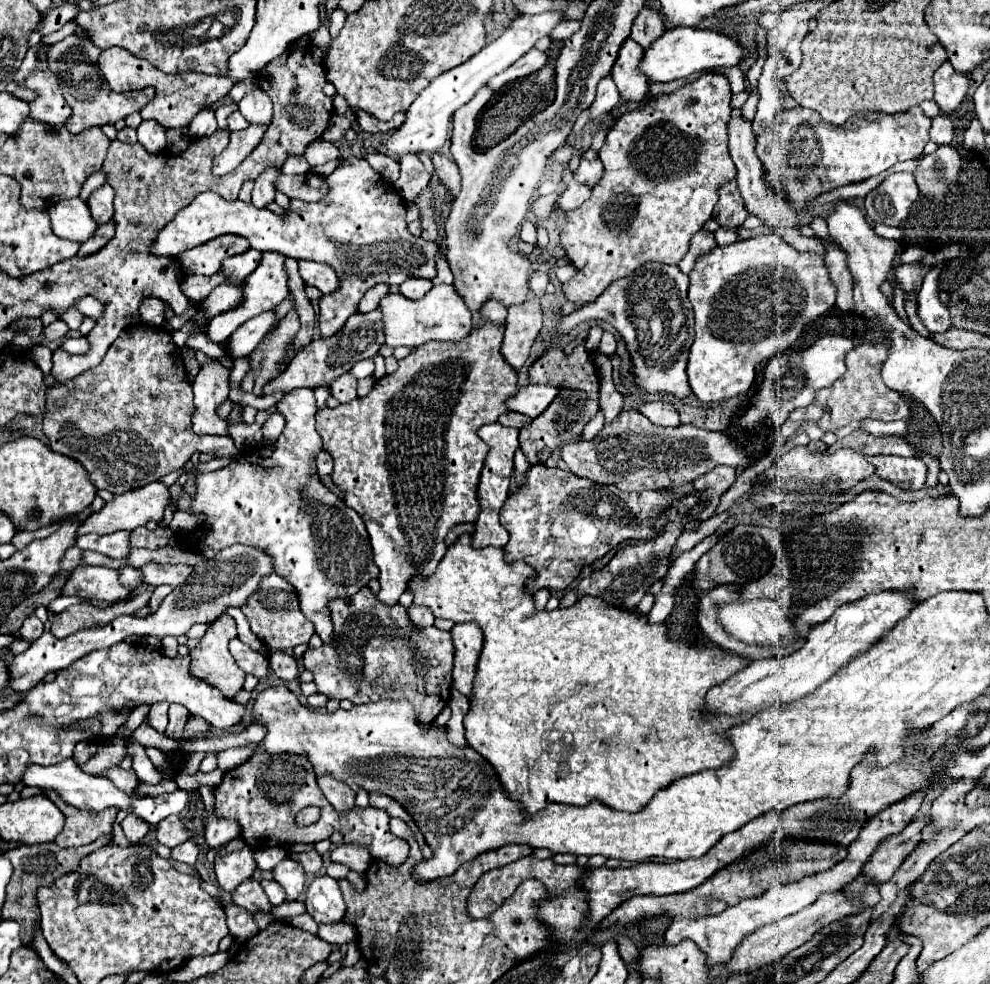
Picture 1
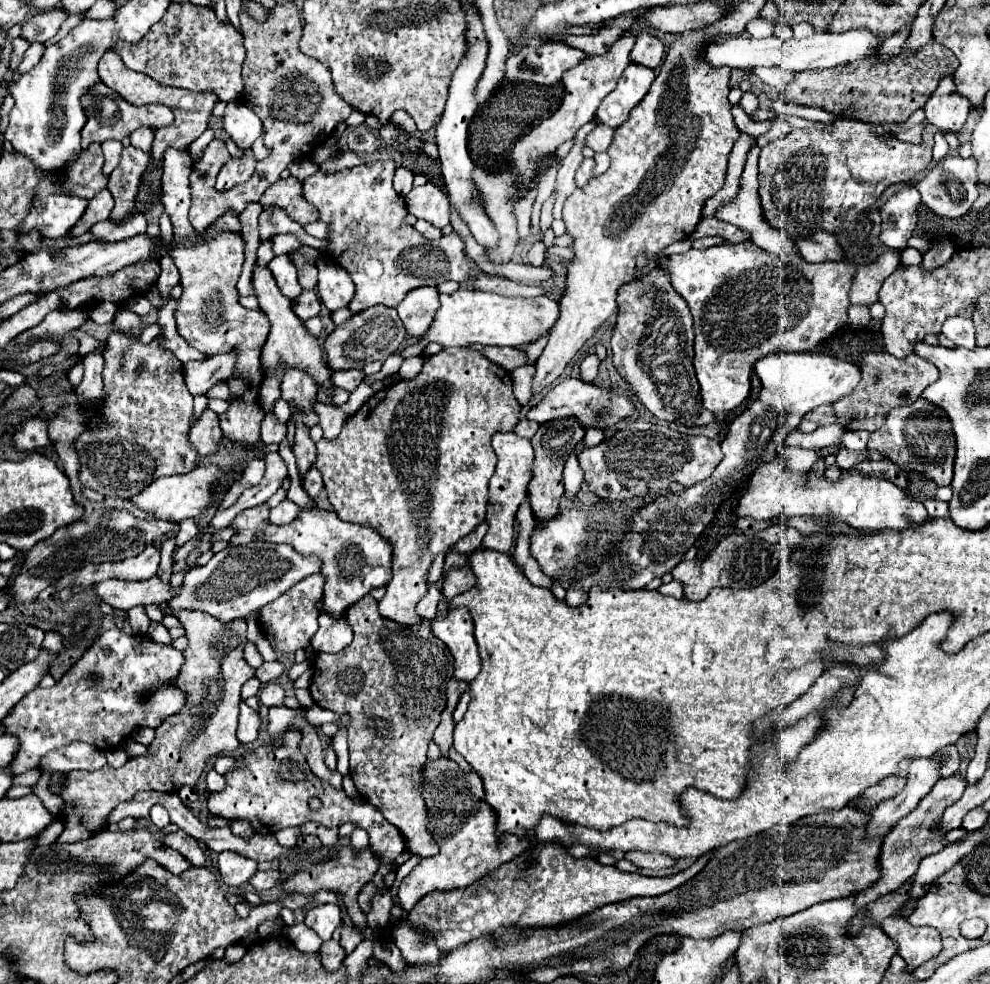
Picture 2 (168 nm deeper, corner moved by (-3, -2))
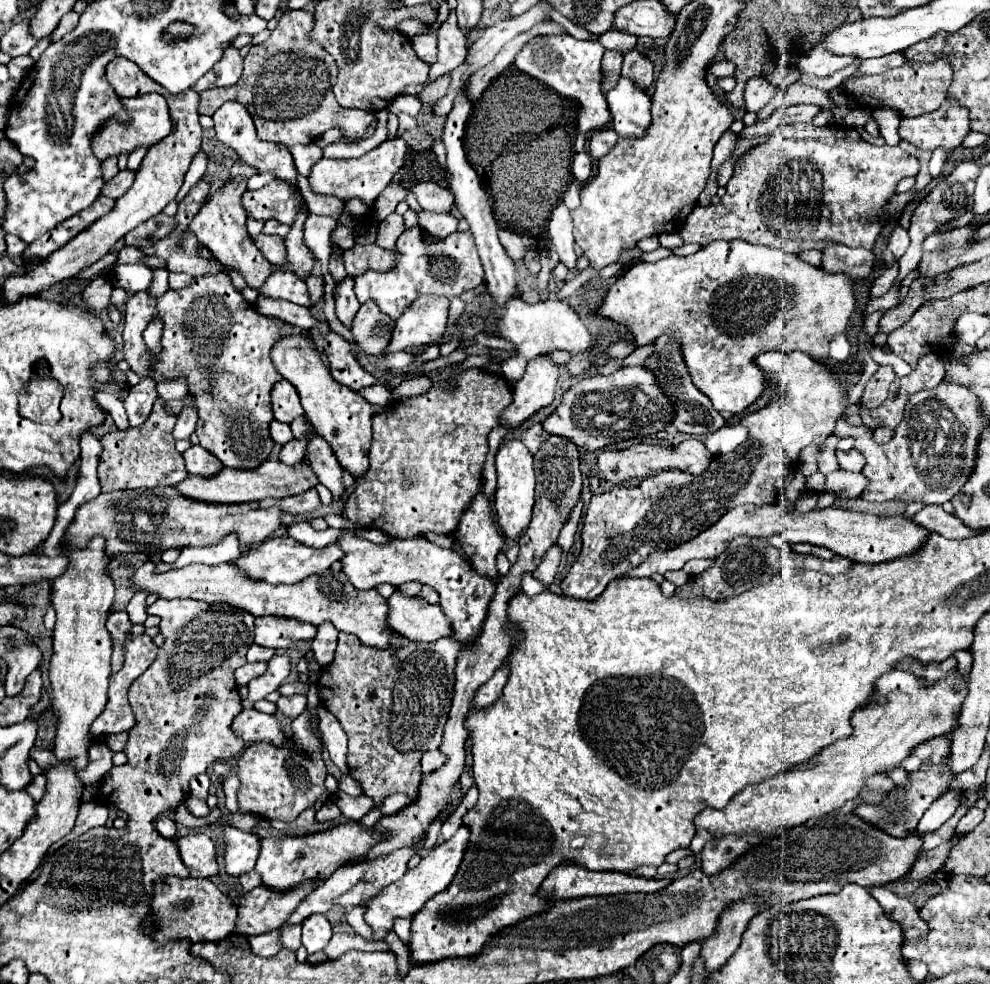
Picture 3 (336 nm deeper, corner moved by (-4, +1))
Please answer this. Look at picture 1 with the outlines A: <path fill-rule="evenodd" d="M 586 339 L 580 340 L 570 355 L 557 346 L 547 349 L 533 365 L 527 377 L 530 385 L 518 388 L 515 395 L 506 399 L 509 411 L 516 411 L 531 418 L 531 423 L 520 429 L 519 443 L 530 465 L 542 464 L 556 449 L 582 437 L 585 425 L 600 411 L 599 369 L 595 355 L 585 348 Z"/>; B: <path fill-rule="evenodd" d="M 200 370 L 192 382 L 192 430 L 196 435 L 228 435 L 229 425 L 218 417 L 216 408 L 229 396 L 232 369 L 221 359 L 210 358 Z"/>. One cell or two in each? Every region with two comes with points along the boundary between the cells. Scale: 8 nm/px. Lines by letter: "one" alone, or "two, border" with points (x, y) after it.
A: two, border (531, 384), (545, 383), (557, 387), (557, 394), (554, 398), (531, 420)
B: one

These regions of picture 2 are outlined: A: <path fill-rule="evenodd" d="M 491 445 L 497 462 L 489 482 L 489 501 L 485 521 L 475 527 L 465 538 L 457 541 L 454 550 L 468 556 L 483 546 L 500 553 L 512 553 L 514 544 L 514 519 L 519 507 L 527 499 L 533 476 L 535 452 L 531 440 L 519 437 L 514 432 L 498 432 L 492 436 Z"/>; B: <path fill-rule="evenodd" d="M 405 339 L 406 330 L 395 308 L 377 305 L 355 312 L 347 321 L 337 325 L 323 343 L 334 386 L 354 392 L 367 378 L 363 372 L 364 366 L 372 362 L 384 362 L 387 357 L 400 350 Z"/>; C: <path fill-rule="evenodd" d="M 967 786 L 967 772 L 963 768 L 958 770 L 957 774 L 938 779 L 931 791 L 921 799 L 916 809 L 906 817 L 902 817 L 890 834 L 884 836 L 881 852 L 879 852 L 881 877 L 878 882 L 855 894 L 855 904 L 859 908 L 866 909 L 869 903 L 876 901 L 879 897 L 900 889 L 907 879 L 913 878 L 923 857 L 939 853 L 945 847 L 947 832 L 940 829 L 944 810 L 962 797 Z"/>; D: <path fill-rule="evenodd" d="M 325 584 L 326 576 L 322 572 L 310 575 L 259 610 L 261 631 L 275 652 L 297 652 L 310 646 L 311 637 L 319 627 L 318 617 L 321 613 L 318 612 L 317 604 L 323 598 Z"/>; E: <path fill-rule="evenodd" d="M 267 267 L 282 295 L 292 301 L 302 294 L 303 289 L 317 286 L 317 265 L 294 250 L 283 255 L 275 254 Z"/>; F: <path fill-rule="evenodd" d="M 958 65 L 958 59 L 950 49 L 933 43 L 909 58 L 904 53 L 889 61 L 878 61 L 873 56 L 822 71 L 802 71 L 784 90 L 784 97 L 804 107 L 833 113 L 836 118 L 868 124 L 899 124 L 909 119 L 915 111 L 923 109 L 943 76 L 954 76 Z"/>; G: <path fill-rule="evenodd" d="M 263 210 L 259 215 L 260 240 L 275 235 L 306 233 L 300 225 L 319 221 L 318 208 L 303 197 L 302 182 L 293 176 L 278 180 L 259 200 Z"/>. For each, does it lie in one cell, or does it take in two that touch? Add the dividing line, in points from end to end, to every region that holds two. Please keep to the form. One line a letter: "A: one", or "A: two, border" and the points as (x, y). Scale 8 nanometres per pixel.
A: two, border (485, 519), (488, 527), (483, 535), (481, 545)
B: two, border (362, 370), (336, 369), (332, 372)
C: one
D: one
E: two, border (287, 254), (296, 269), (297, 281), (303, 288)
F: one
G: two, border (263, 210), (267, 207), (279, 207), (300, 224)

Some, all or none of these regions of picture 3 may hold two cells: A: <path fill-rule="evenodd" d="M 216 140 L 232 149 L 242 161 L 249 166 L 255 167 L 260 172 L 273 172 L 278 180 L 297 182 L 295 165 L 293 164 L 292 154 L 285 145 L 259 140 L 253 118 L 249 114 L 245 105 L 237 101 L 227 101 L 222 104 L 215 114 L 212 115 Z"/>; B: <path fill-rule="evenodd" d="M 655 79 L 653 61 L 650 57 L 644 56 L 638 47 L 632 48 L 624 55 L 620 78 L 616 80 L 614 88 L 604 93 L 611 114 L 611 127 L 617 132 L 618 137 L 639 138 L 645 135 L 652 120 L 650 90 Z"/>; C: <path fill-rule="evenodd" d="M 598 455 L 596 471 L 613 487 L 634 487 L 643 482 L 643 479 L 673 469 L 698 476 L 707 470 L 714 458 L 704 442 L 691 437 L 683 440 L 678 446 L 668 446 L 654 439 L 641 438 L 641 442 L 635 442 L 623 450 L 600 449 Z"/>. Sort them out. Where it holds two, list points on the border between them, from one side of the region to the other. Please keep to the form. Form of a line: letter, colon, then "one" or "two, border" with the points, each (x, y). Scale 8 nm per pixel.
A: one
B: two, border (620, 76), (627, 75), (637, 84), (649, 90)
C: one

